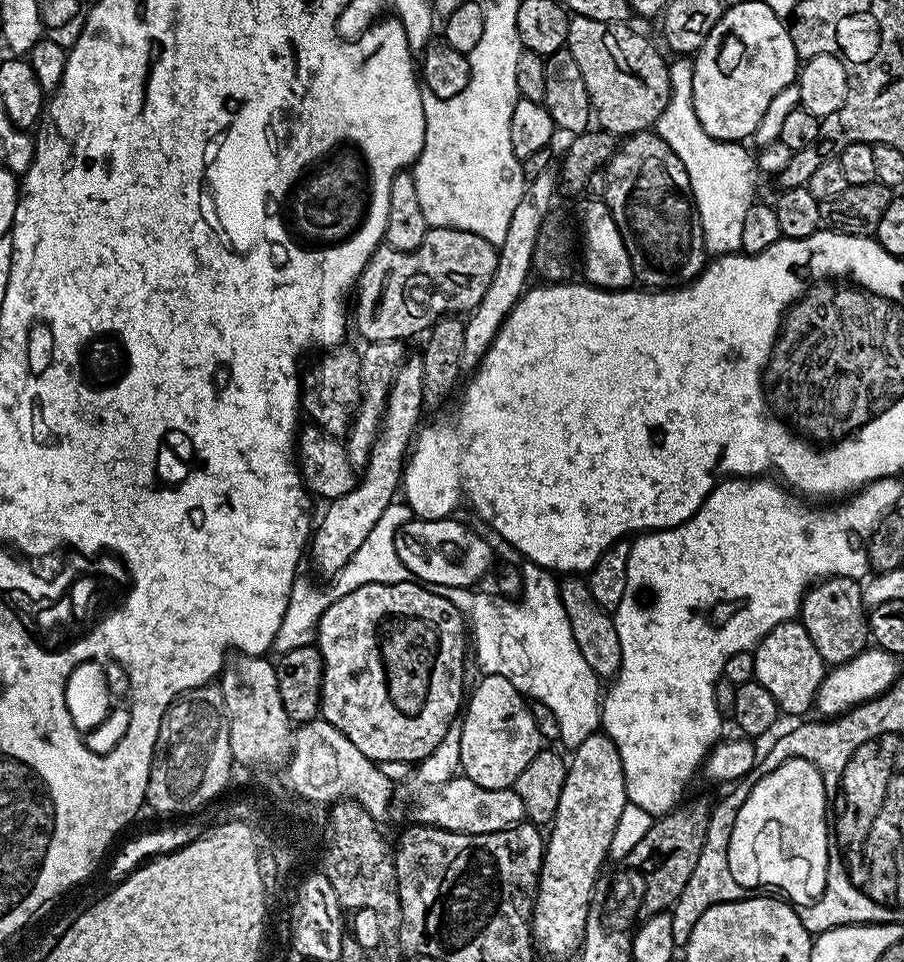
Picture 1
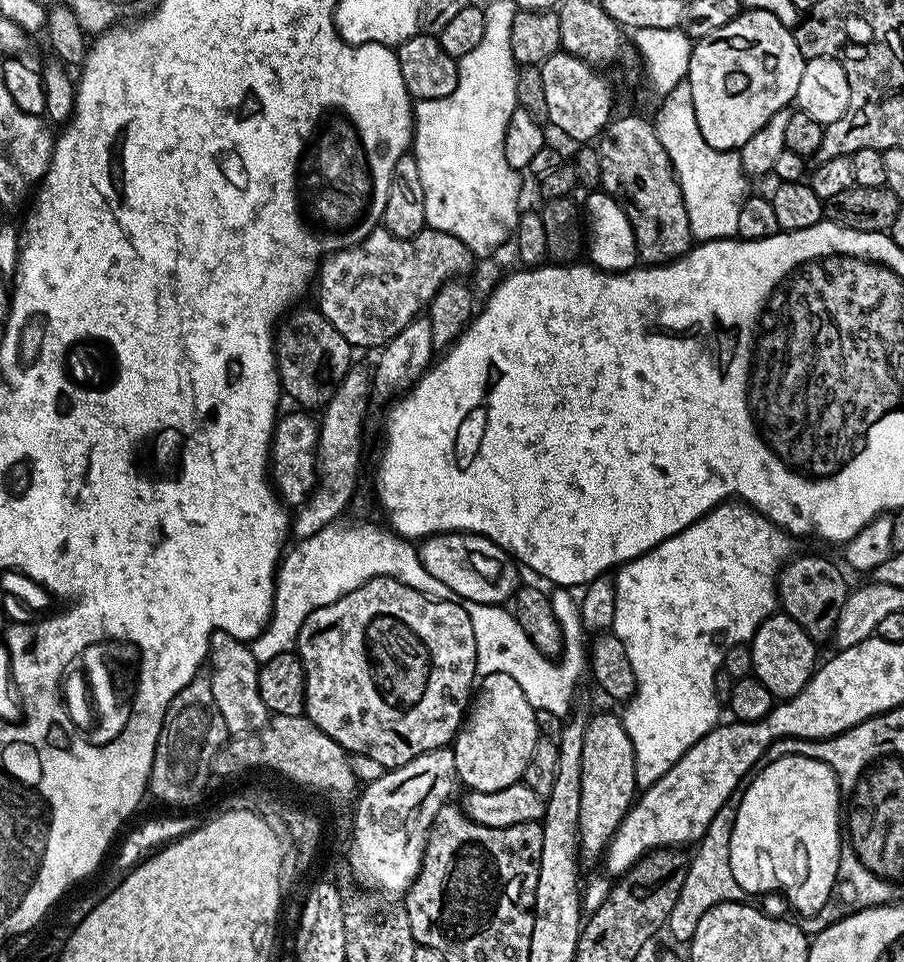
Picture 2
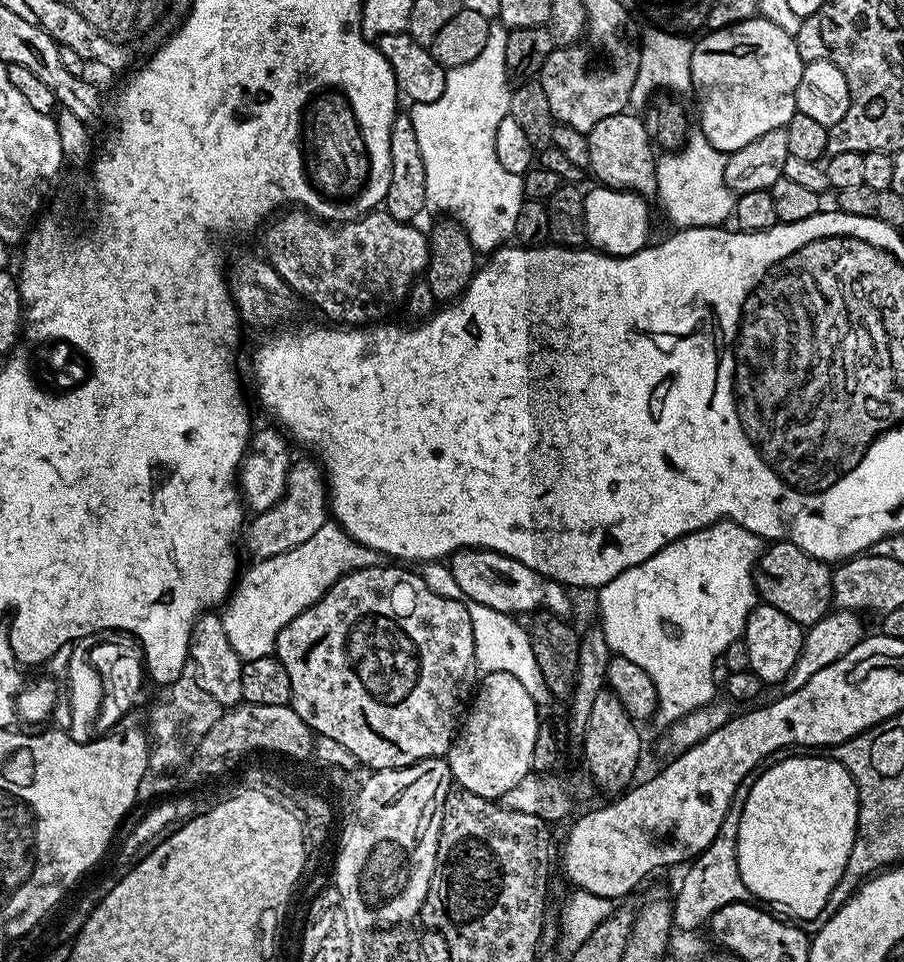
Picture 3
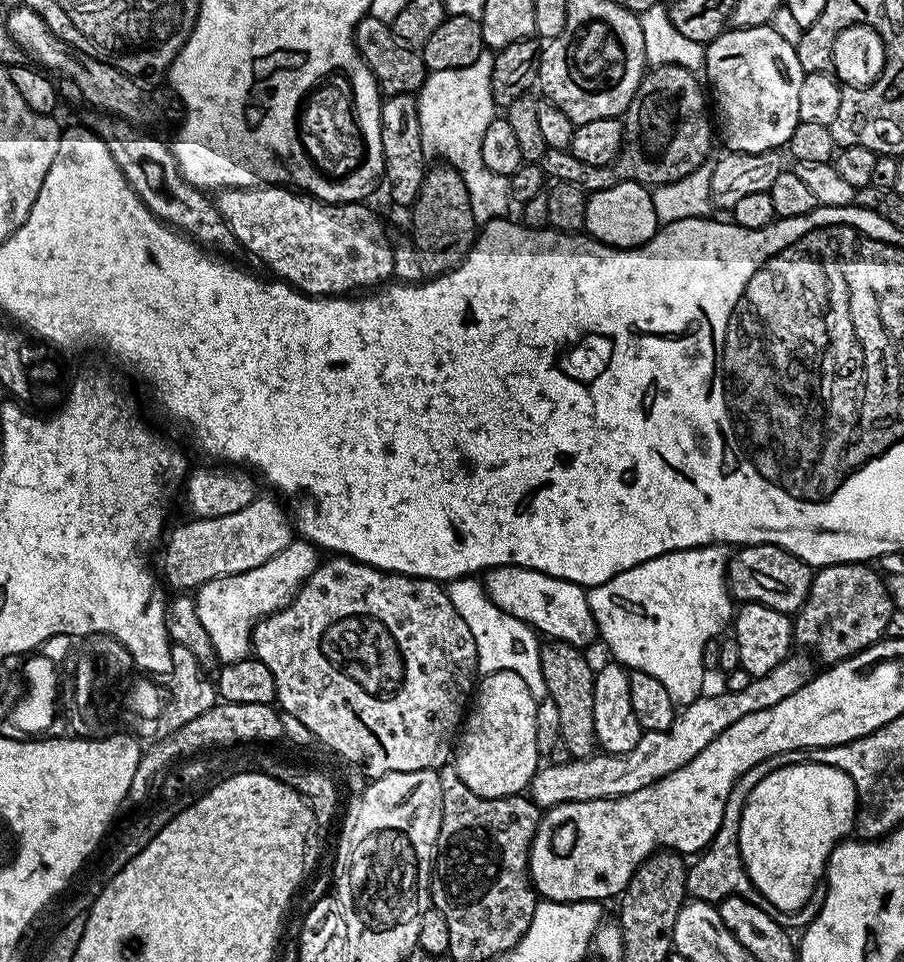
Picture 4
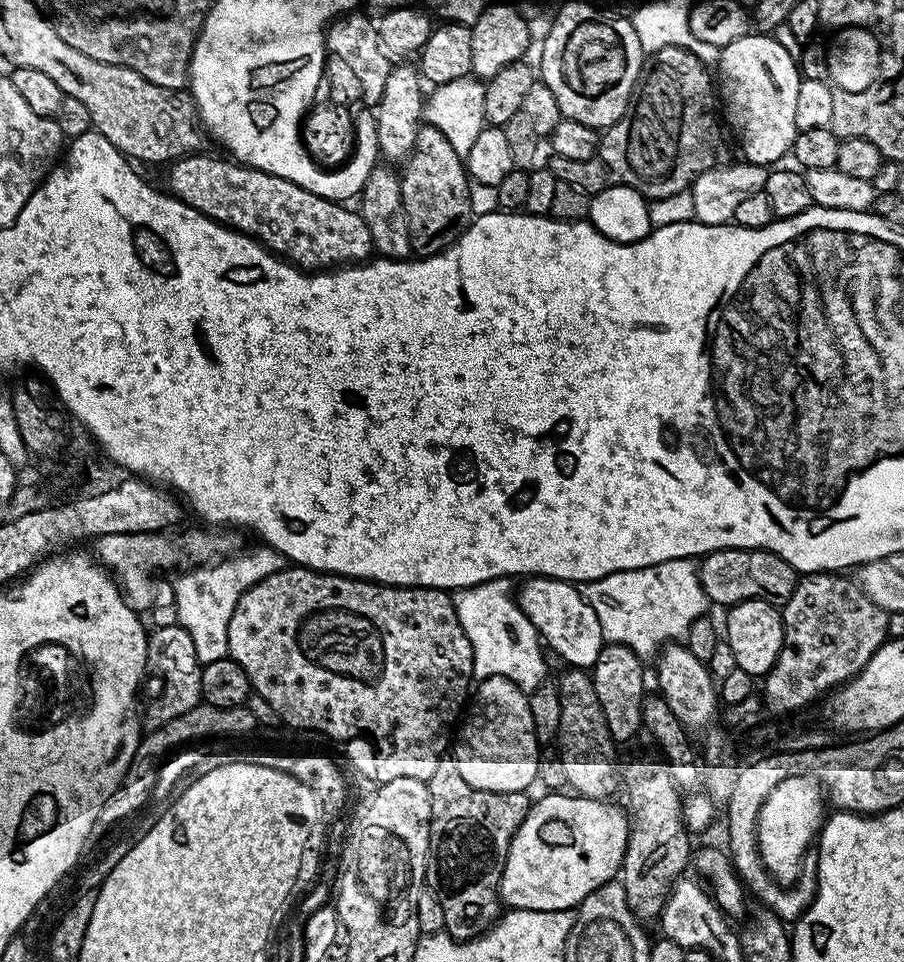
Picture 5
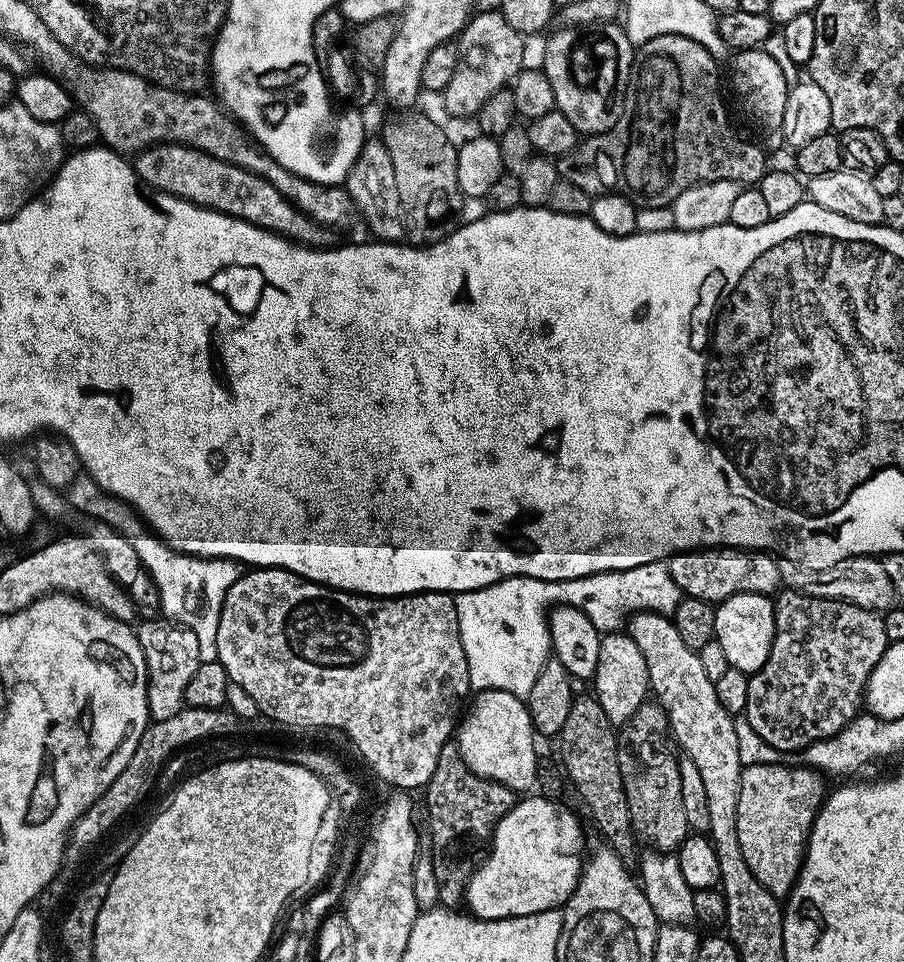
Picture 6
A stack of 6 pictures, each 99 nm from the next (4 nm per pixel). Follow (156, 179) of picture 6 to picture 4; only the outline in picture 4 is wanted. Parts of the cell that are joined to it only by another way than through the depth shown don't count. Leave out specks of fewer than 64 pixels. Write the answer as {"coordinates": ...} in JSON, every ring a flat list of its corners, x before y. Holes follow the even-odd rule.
{"coordinates":[[257,186,255,188,226,188,217,191,214,196,216,209,220,211,224,223,230,226,234,234,237,245,241,249,249,248,270,271,273,277,279,278,283,283,292,285,297,292,304,293,305,296,348,296,359,293,361,290,372,290,377,286,393,279,394,270,394,247,393,241,388,241,388,232,384,229,384,224,380,221,380,216,372,208,367,208,367,203,357,202,355,204,326,204,323,200,316,199,315,196,308,195,303,190,293,190,288,186]]}

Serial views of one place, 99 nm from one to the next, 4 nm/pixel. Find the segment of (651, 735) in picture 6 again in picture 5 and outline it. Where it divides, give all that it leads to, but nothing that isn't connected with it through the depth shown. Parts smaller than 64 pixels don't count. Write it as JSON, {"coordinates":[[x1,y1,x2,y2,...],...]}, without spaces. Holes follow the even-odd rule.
{"coordinates":[[636,762,629,766,628,776,632,779,628,800,636,807,636,813,633,811,630,816,622,883,632,913,641,922,649,922,659,917,673,884,690,868,694,843,690,829,684,823,682,792,676,787,672,768,664,762]]}

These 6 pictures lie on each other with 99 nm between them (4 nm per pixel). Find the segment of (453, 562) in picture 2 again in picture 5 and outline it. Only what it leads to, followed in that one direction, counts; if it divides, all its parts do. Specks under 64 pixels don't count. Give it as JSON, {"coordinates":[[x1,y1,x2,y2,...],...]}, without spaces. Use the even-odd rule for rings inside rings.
{"coordinates":[[533,576,518,588,518,603,522,614,536,627,539,639,565,660,565,665,590,670,598,662,598,654,606,643,598,614,586,601,575,583,556,580,553,576]]}

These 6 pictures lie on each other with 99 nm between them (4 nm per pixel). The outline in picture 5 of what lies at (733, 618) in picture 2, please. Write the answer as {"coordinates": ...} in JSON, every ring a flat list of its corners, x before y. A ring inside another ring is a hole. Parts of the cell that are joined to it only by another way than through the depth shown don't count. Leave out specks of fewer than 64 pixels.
{"coordinates":[[691,559,671,560,638,570,626,570,604,576,600,580,589,580,583,585,584,601,598,614,605,641,621,644,641,658,655,657,666,642,680,642,685,639,691,624,710,608,707,594,702,590,702,582,697,565]]}

